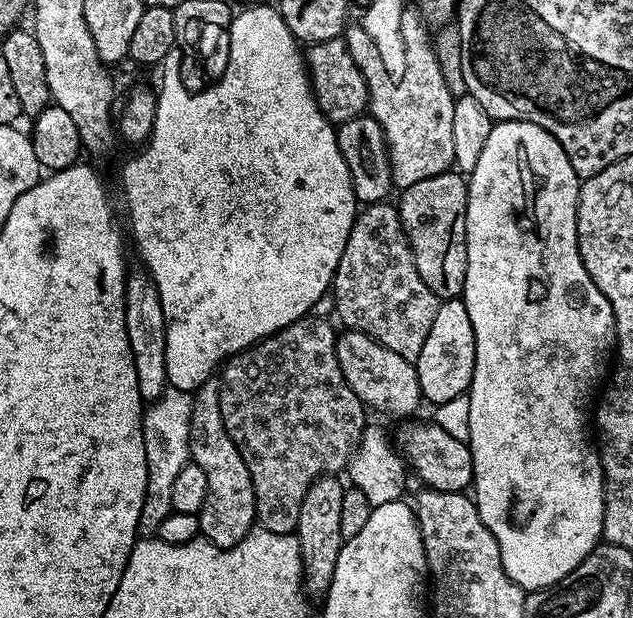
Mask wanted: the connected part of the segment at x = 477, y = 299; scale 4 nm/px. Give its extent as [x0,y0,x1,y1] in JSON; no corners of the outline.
[462,119,616,592]

